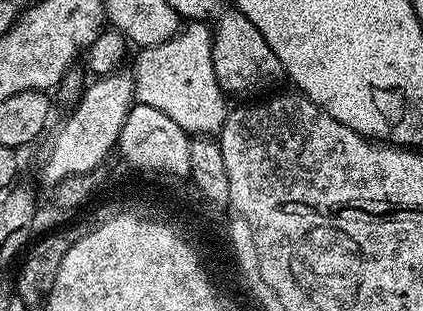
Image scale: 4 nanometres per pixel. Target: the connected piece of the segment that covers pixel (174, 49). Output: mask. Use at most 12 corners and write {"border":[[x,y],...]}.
{"border":[[191,20],[137,50],[134,99],[217,135],[228,97],[214,34]]}

